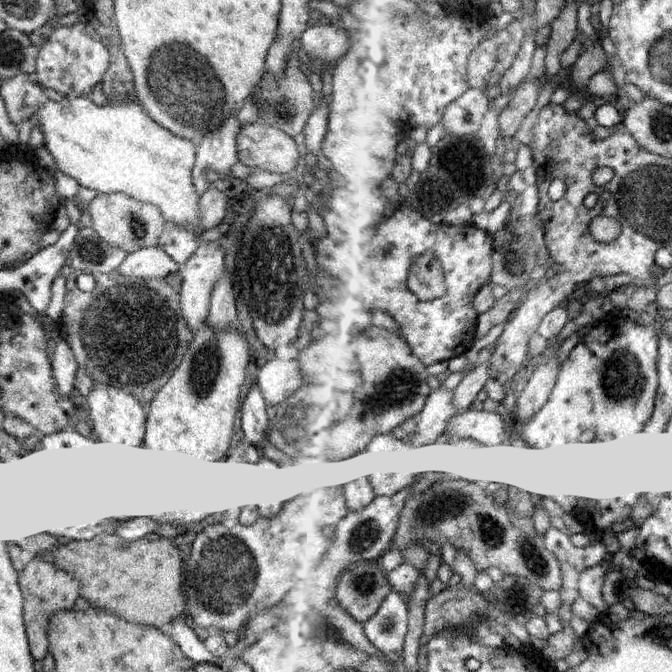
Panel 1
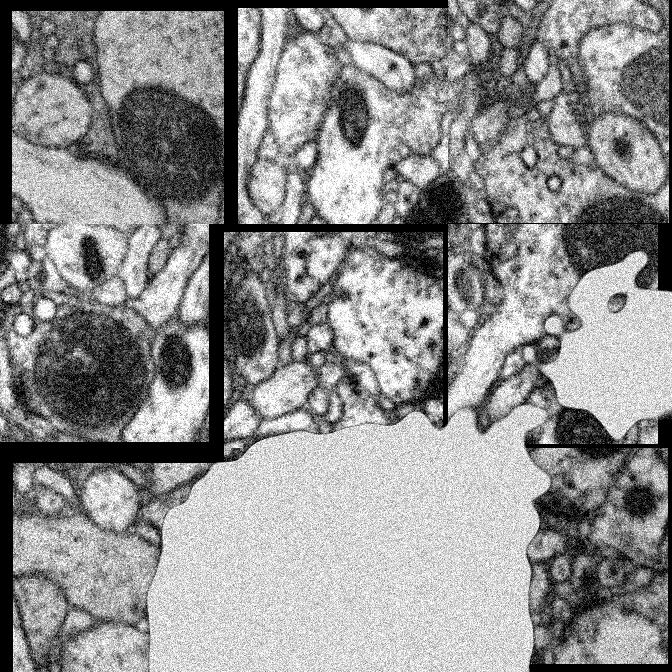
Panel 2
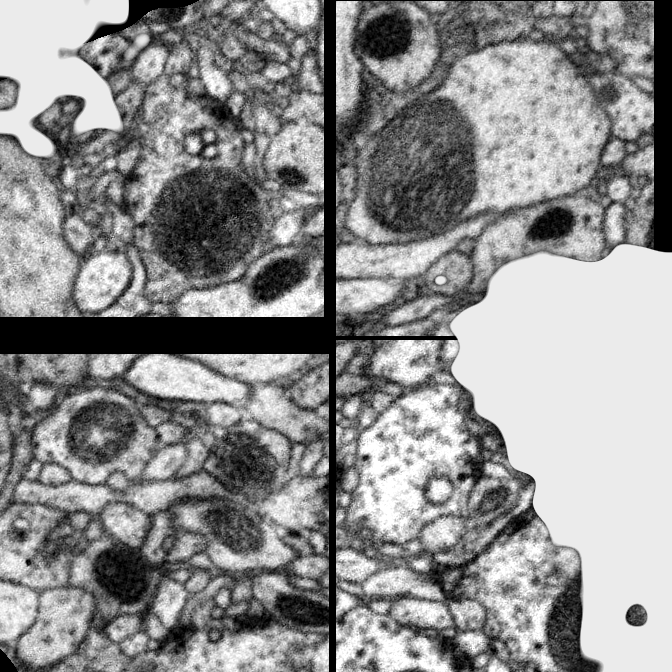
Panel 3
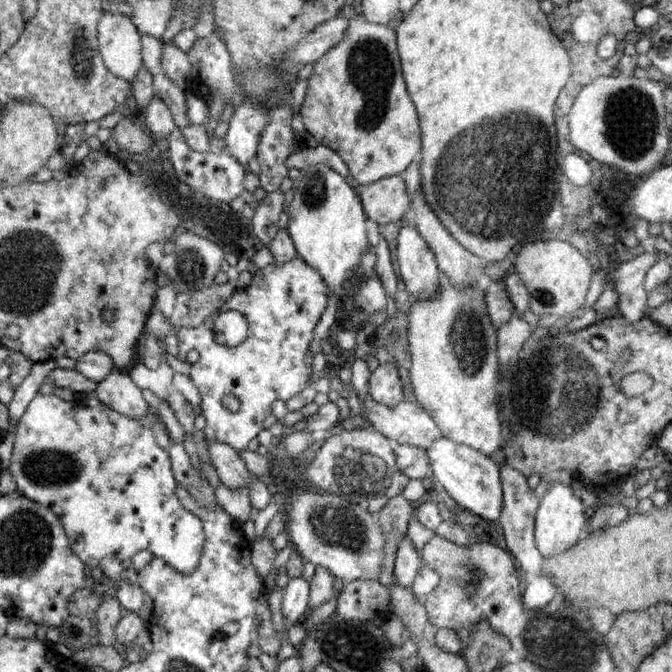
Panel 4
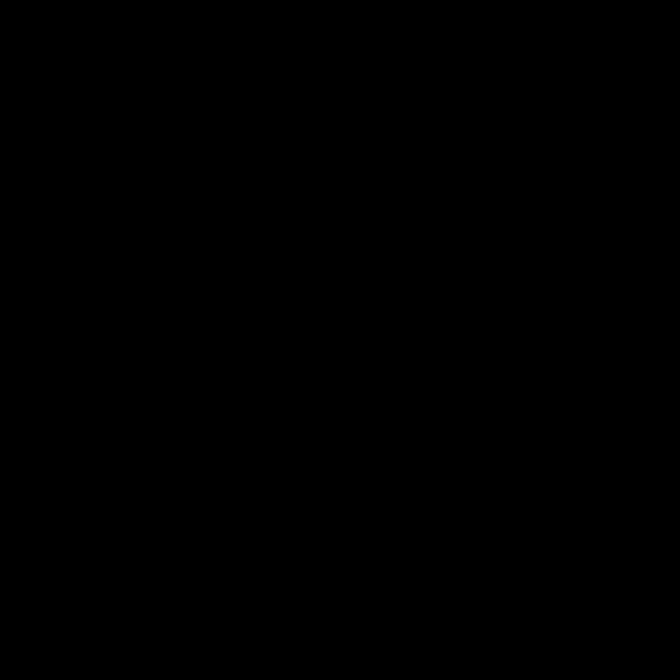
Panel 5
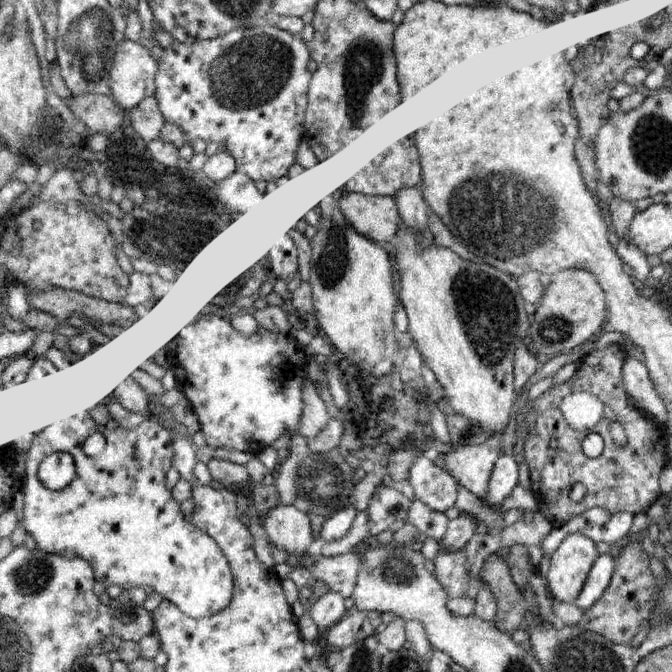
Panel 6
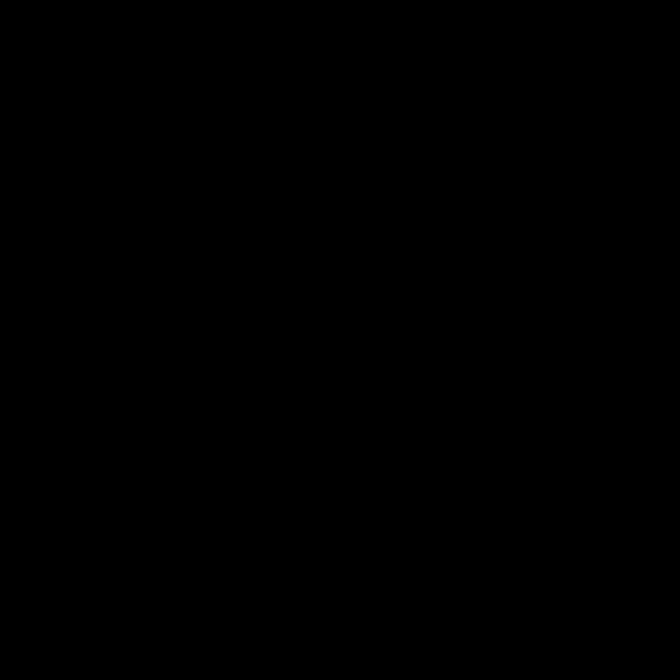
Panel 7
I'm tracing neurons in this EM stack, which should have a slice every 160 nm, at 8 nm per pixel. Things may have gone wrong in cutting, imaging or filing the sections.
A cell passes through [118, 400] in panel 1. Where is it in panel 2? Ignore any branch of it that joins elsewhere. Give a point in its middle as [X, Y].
[110, 499]

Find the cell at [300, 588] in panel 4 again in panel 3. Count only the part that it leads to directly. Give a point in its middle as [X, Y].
[169, 602]

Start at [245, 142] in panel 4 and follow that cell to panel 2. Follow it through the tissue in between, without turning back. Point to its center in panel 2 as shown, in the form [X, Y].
[394, 70]

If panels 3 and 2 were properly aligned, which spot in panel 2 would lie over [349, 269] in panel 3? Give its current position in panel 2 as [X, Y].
[188, 256]

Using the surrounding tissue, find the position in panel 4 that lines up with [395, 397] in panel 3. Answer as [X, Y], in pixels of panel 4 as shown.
[324, 316]

